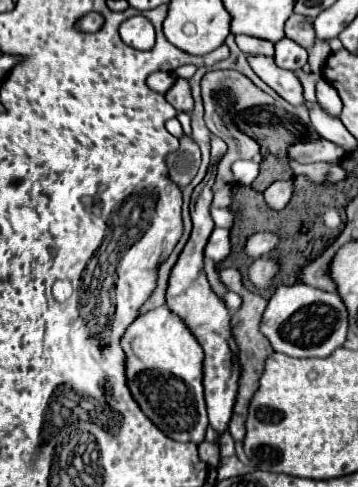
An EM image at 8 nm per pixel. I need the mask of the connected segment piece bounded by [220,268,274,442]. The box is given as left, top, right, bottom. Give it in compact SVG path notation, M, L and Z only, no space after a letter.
M224 268L220 270L220 278L222 282L232 290L232 292L238 292L244 300L242 308L232 316L232 332L236 336L236 342L238 342L238 348L240 348L240 364L242 364L242 378L240 378L240 390L238 390L238 400L236 400L236 406L234 406L234 414L232 414L232 420L230 420L230 428L228 432L234 436L234 440L242 442L244 440L244 416L248 416L248 400L252 400L256 388L258 388L258 380L260 380L260 372L264 372L264 360L274 354L274 348L268 344L268 340L264 340L264 334L260 332L260 320L262 320L262 314L264 314L264 308L268 304L266 298L262 298L260 294L254 294L250 292L244 282L242 282L242 274L240 270L236 268Z

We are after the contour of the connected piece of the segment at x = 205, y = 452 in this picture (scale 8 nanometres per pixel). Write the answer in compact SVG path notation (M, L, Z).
M202 442L198 446L198 452L200 452L200 460L206 462L210 468L218 466L218 462L220 462L220 446L218 446L218 442Z

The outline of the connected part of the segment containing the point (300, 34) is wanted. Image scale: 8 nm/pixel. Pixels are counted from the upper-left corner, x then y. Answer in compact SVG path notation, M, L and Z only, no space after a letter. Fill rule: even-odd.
M292 14L290 20L286 20L286 36L292 38L294 42L298 42L304 48L310 48L316 40L310 18L300 16L300 14Z

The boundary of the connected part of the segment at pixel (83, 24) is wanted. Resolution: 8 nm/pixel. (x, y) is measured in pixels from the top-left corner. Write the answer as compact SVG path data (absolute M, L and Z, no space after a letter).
M86 14L80 22L78 22L78 26L80 26L80 30L88 30L88 32L96 32L96 30L100 30L100 16L98 14Z

